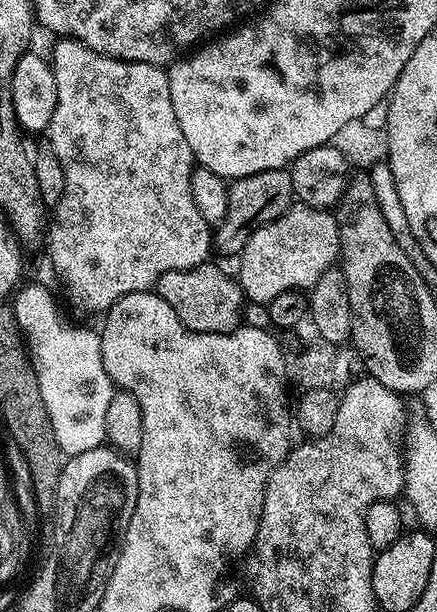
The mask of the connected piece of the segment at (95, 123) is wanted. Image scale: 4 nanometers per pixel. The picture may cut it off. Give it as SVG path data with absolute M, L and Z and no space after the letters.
M59 37L54 40L55 48L49 54L49 62L57 81L56 109L45 130L46 137L51 138L49 149L61 161L61 169L65 169L65 193L61 201L53 208L55 220L50 220L51 263L63 274L71 291L87 307L111 308L121 297L138 291L149 291L161 277L161 273L170 271L188 271L191 267L200 267L208 262L213 251L213 231L201 217L197 205L193 201L191 175L197 166L193 149L189 149L189 141L185 141L185 133L181 133L181 125L177 125L177 113L173 113L173 97L169 93L169 81L166 70L154 63L126 63L123 59L111 59L108 55L89 49L81 41L70 37Z

